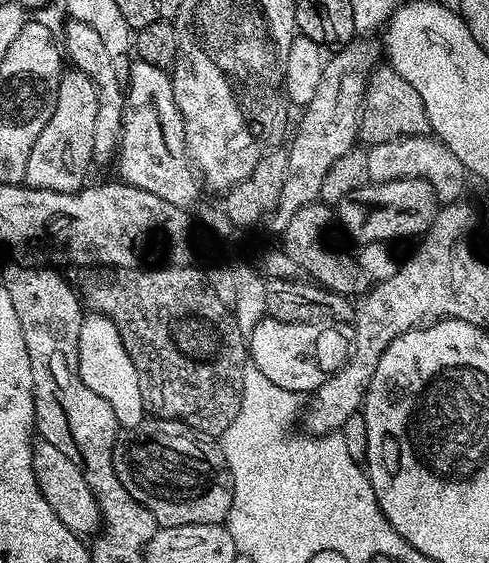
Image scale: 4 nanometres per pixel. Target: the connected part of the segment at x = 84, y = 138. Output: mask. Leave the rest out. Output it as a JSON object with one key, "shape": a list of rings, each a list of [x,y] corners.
{"shape":[[[78,68],[70,70],[70,73],[69,70],[62,72],[55,111],[47,121],[47,127],[39,133],[39,139],[35,139],[31,155],[27,155],[24,184],[34,189],[78,193],[86,188],[85,176],[89,173],[89,165],[94,164],[94,130],[98,114],[95,87],[92,80]]]}

